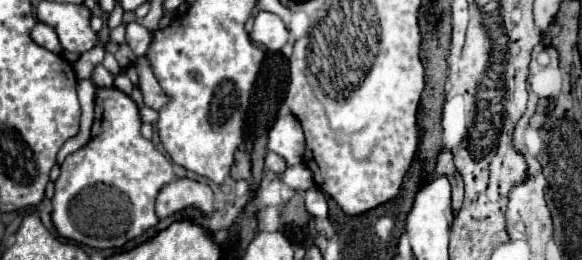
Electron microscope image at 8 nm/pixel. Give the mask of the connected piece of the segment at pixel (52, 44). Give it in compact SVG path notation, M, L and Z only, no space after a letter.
M36 23L34 29L32 29L32 33L30 33L30 37L32 37L38 45L46 47L48 51L52 51L52 53L56 53L56 55L62 55L60 39L58 39L58 35L56 35L56 31L54 31L52 27L48 27L48 25L44 25L44 23Z

